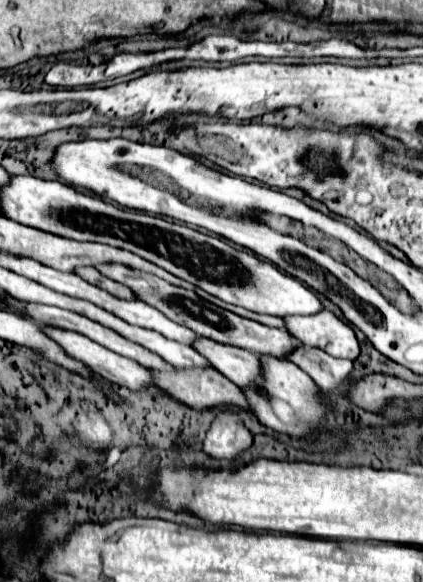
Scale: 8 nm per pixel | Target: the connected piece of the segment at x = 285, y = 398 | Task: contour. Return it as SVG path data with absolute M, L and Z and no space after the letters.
M267 355L259 357L259 363L267 367L267 377L263 377L263 391L243 391L243 395L251 399L251 407L255 407L259 421L277 433L307 437L313 429L319 427L321 415L325 415L315 381L287 359L271 359Z

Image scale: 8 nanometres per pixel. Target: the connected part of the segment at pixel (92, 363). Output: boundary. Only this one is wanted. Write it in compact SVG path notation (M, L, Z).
M43 325L41 331L47 331L47 335L51 335L51 339L55 339L55 343L59 343L63 347L63 351L67 351L67 355L71 355L73 359L79 359L81 363L87 363L87 367L91 367L91 371L95 371L95 375L99 375L99 377L103 377L111 383L117 383L117 385L127 387L131 391L139 391L139 389L145 389L149 385L157 387L151 379L151 373L143 365L135 363L133 359L127 359L123 355L117 355L117 353L105 349L103 345L87 339L85 335L79 335L75 331L65 331L65 329L59 329L59 327L49 327L49 325Z

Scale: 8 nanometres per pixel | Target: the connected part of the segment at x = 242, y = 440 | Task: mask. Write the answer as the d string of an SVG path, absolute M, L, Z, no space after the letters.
M225 409L225 411L221 411L221 413L211 421L211 425L209 425L209 429L207 429L207 439L205 439L205 443L203 443L203 451L205 451L207 455L219 459L221 465L233 465L235 457L237 457L239 453L243 453L243 451L251 445L251 441L253 441L253 435L249 433L249 429L245 427L245 423L241 421L239 413L237 413L237 411L231 411L231 409Z

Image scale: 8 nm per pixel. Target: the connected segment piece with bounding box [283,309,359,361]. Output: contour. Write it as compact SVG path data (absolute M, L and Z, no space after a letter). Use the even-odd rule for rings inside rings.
M319 311L307 317L283 317L287 333L301 345L323 349L325 353L341 359L355 359L359 343L351 325L337 319L331 311Z

